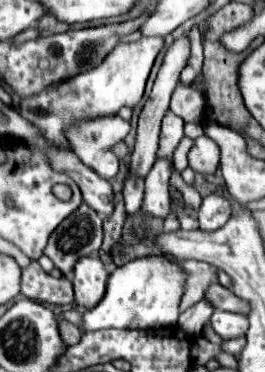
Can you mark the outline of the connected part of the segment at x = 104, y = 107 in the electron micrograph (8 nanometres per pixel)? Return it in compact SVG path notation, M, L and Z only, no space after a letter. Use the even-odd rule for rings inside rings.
M141 36L135 42L123 42L97 68L77 74L75 78L71 78L59 86L47 88L39 96L21 100L19 112L29 122L37 124L55 146L59 144L59 146L69 148L69 142L63 136L63 128L73 126L79 120L117 114L121 106L133 108L143 98L145 82L149 78L151 66L155 62L159 50L163 48L163 44L165 44L163 36ZM37 110L41 110L41 114L37 114Z

